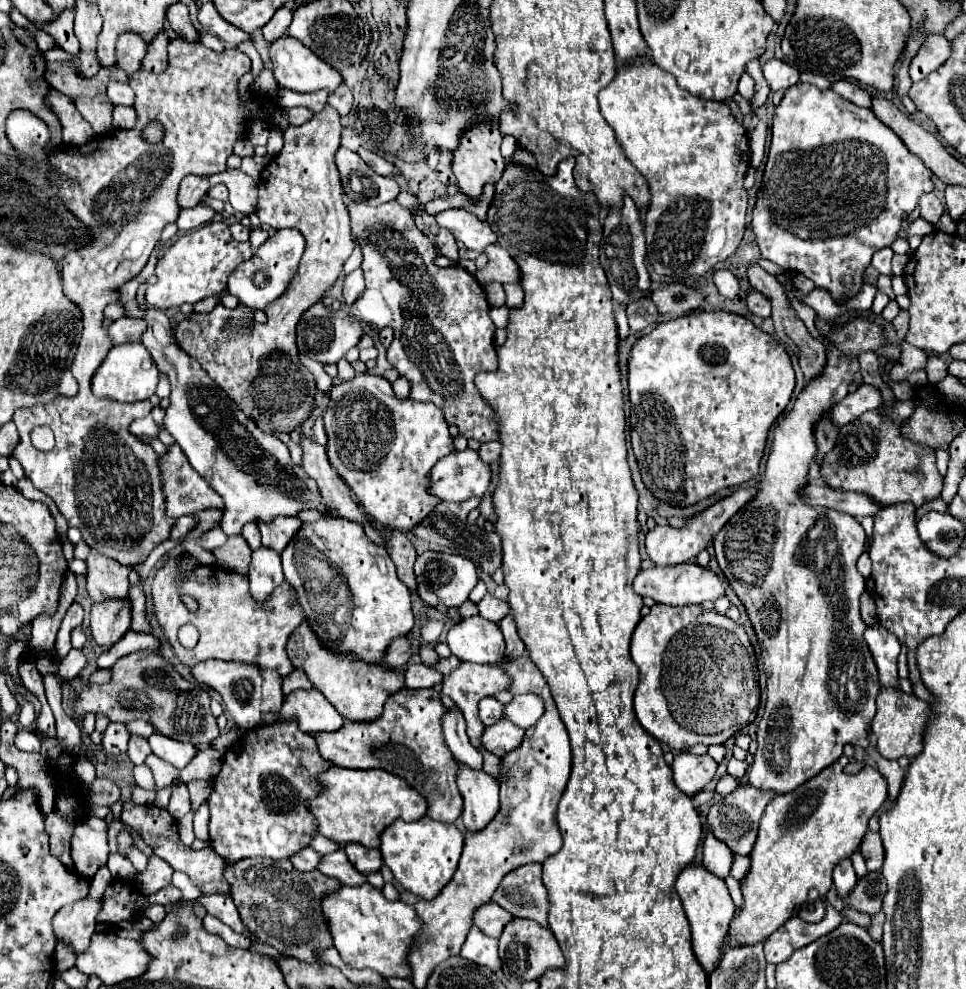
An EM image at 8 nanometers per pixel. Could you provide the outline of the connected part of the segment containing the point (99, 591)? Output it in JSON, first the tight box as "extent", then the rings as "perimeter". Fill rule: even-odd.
{"extent":[86,552,128,602],"perimeter":[[[90,552],[86,558],[86,588],[92,602],[102,602],[108,598],[128,596],[128,568],[120,562],[106,558],[104,554]]]}

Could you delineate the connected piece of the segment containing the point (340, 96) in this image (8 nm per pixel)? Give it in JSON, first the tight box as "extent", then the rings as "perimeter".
{"extent":[328,82,352,116],"perimeter":[[[342,82],[342,86],[338,86],[338,90],[334,90],[334,94],[328,96],[328,104],[332,108],[338,110],[340,116],[346,116],[352,108],[352,90],[348,88],[346,82]]]}

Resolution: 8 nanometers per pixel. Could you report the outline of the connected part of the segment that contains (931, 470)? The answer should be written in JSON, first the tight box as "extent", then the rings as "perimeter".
{"extent":[820,410,944,508],"perimeter":[[[878,410],[864,412],[858,420],[840,428],[838,446],[826,454],[820,474],[828,488],[866,494],[882,508],[900,502],[912,502],[920,508],[924,502],[938,498],[944,484],[936,468],[934,450],[902,438],[900,426],[882,418]]]}

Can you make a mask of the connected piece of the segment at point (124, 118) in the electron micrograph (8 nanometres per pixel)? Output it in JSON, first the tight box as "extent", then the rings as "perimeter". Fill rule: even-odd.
{"extent":[114,106,136,128],"perimeter":[[[114,106],[114,128],[134,128],[136,110],[126,106]]]}

